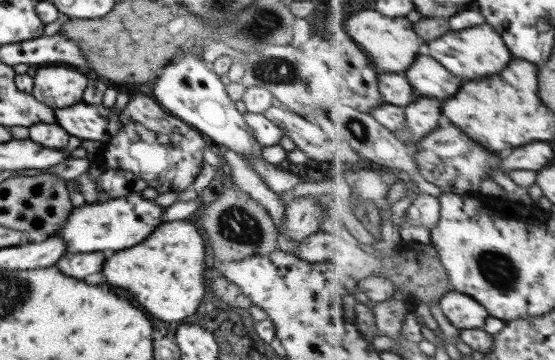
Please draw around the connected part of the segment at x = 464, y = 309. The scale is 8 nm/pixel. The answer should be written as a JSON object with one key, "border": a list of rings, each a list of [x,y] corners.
{"border":[[[454,290],[442,297],[440,308],[448,321],[458,330],[483,329],[486,318],[492,316],[488,308],[484,308],[484,304],[480,304],[467,293]]]}

